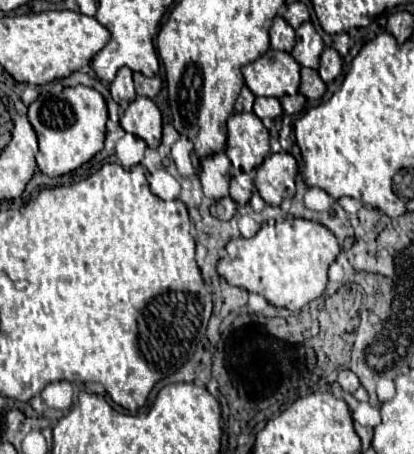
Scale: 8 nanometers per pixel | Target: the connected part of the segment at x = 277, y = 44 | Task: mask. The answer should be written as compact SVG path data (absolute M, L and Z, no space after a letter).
M276 16L270 28L270 46L274 50L286 50L286 52L294 48L294 28L290 28L290 24L286 24L282 16Z

